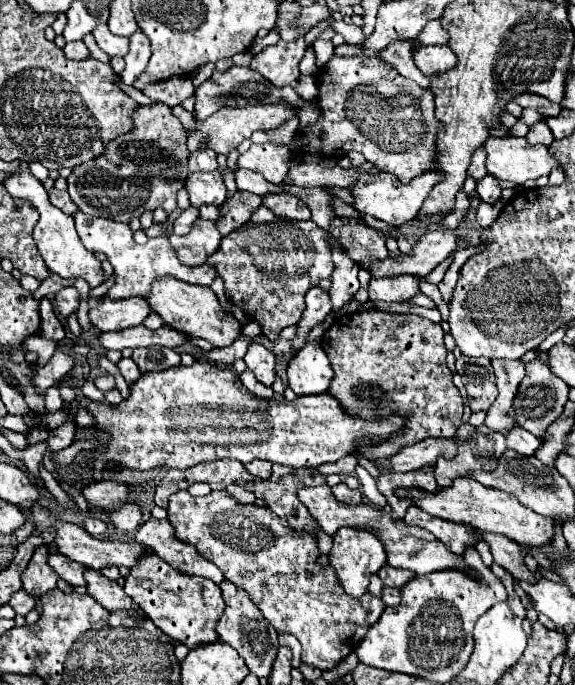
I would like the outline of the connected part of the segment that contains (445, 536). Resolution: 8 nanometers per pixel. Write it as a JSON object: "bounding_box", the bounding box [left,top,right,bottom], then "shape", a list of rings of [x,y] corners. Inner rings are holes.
{"bounding_box":[404,508,476,556],"shape":[[[410,508],[406,512],[404,518],[406,524],[412,526],[420,526],[428,532],[432,532],[438,540],[442,540],[456,556],[462,556],[466,552],[466,548],[476,546],[476,538],[474,538],[474,530],[470,526],[464,524],[454,524],[454,522],[446,522],[446,520],[438,520],[436,516],[430,516],[426,512],[422,512],[420,508]]]}

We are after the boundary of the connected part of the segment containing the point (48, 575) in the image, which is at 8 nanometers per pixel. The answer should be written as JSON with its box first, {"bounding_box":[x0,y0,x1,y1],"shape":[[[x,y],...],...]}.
{"bounding_box":[22,546,58,598],"shape":[[[42,546],[34,552],[26,572],[22,574],[22,588],[34,596],[34,598],[40,598],[44,596],[46,592],[54,590],[56,588],[56,580],[58,580],[58,574],[46,564],[46,558],[50,554],[50,548],[48,546]]]}

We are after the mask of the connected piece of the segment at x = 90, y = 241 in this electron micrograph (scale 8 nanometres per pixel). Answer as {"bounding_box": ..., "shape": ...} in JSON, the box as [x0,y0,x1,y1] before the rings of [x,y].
{"bounding_box":[74,212,216,300],"shape":[[[78,212],[74,216],[74,220],[76,220],[76,230],[78,230],[82,244],[86,248],[94,248],[94,252],[106,254],[106,258],[110,260],[110,264],[114,268],[116,284],[108,290],[112,300],[122,300],[122,298],[130,298],[130,296],[146,296],[152,280],[156,280],[158,276],[174,276],[182,282],[200,284],[200,286],[210,286],[216,278],[216,268],[210,264],[202,264],[202,266],[182,264],[174,252],[174,246],[170,244],[168,236],[164,236],[164,234],[150,238],[148,244],[144,244],[144,246],[138,246],[132,238],[132,230],[128,224],[120,224],[120,222],[96,218],[96,216],[86,216],[84,212]]]}

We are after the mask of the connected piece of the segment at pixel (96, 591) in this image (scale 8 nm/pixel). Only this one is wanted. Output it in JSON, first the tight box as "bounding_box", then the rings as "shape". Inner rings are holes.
{"bounding_box":[86,568,136,612],"shape":[[[86,568],[86,590],[92,598],[96,598],[104,608],[110,608],[110,612],[116,610],[136,610],[136,604],[124,594],[124,590],[114,582],[102,576],[100,572],[94,572],[92,568]]]}

